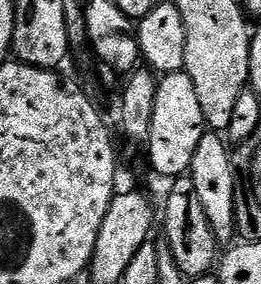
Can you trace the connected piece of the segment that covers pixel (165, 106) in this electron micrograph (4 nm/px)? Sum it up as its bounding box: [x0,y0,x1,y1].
[146,72,205,180]

